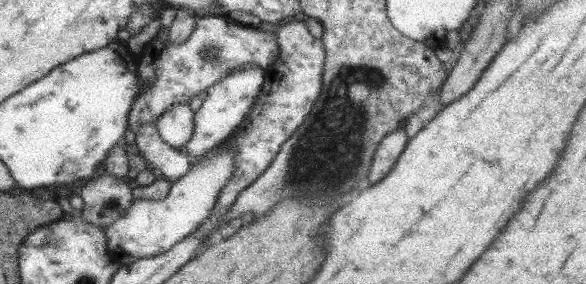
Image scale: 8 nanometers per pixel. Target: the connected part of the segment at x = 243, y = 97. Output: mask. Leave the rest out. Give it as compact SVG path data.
M246 67L239 71L228 73L216 83L208 87L208 93L200 108L194 112L194 133L182 151L191 157L202 157L212 147L222 144L244 122L252 103L256 101L260 87L264 84L265 70L262 67Z

